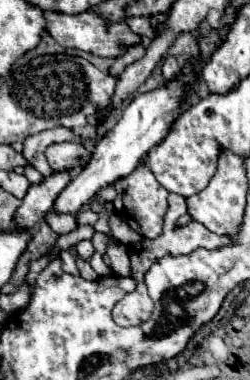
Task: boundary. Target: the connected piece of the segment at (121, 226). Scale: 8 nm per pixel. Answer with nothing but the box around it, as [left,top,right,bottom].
[109,214,141,246]

